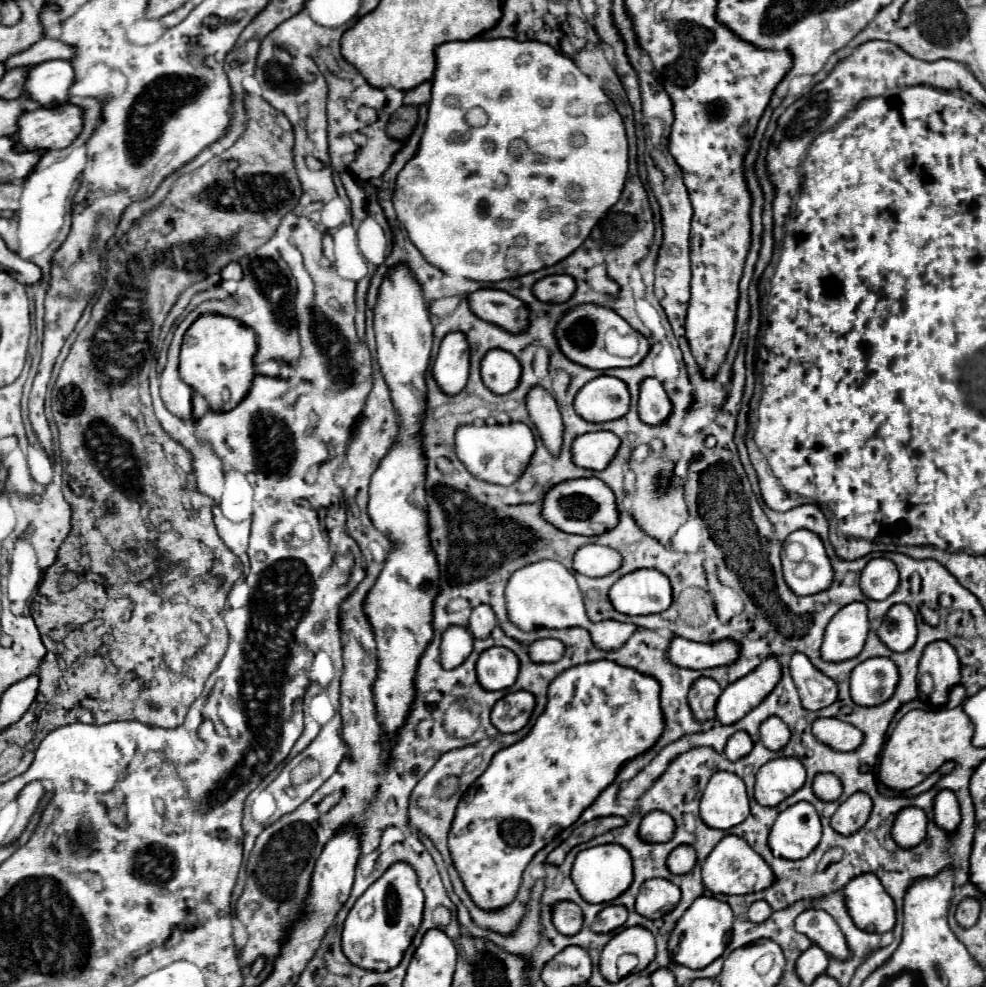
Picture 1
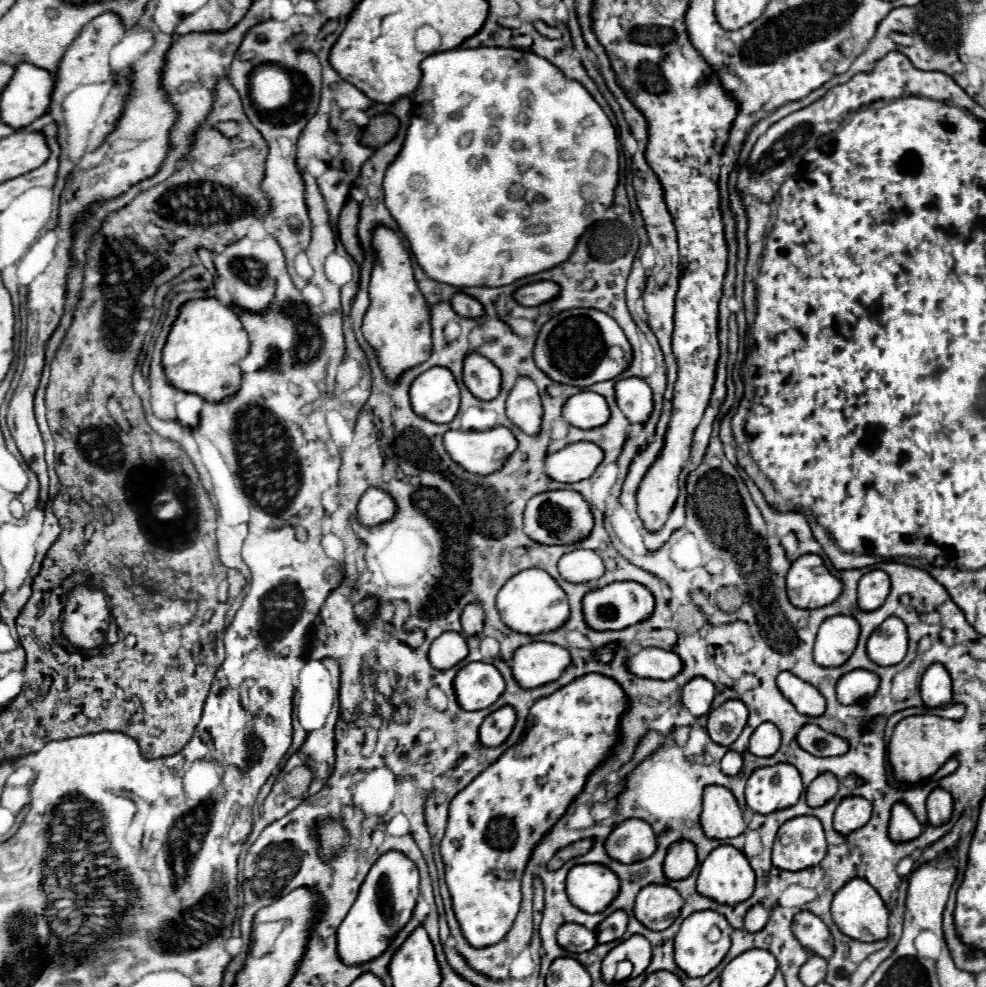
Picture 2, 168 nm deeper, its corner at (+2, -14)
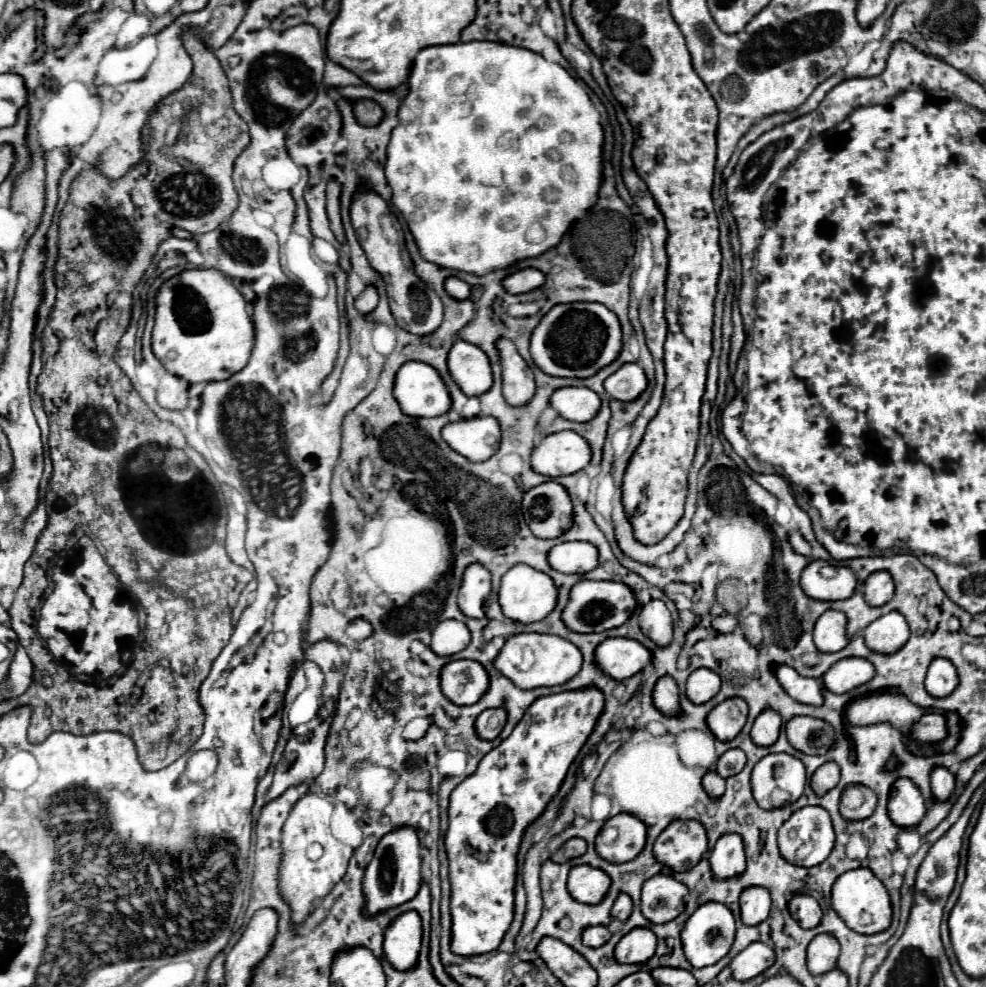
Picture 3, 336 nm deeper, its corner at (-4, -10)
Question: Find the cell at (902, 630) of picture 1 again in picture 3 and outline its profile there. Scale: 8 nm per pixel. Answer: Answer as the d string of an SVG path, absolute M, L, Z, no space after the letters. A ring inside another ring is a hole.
M890 611L864 629L864 639L872 651L894 653L910 639L910 627L898 611Z

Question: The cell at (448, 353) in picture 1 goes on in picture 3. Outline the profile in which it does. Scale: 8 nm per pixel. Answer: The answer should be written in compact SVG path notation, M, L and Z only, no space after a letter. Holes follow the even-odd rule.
M420 361L404 363L394 379L394 399L410 417L438 417L450 409L450 395L438 371Z

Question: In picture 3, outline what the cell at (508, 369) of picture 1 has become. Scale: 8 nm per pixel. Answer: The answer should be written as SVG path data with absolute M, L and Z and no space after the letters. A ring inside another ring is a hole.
M458 339L448 351L446 363L450 377L462 389L464 395L478 397L490 389L492 371L486 353L480 347Z

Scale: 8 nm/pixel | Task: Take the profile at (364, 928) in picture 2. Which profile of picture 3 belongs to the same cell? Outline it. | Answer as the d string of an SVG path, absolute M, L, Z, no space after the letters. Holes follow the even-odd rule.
M398 827L390 833L386 833L376 851L372 861L366 867L364 873L364 881L362 881L362 889L366 895L366 911L370 911L370 915L402 905L406 901L410 901L422 883L422 875L420 875L420 867L422 867L422 855L420 855L420 839L414 827Z

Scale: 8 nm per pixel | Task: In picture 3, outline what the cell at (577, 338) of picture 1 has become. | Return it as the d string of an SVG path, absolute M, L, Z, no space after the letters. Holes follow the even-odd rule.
M600 303L554 305L534 327L530 355L534 363L554 377L590 377L612 363L622 347L618 317Z

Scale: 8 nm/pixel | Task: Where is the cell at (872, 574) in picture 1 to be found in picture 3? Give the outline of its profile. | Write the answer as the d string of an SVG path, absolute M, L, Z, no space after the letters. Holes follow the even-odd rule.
M876 571L866 579L864 597L866 597L866 603L870 603L872 607L880 607L888 603L892 595L894 595L894 581L888 571Z

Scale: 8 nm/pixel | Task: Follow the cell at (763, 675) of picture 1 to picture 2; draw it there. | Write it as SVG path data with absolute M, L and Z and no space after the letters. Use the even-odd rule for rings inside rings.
M732 699L712 709L708 715L708 735L714 743L732 745L748 723L748 709L742 701Z

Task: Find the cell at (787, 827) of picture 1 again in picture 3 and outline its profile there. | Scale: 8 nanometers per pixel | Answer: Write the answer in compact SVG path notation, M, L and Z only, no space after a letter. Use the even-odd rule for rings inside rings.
M802 807L790 815L790 819L778 829L780 855L798 867L820 865L834 847L834 829L826 809L822 807Z

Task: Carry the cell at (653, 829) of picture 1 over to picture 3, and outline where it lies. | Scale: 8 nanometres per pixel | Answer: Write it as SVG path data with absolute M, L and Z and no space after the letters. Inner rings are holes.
M614 815L610 817L604 827L614 827L618 831L618 837L612 843L604 843L600 837L596 839L596 853L612 863L626 863L642 851L646 843L646 825L640 819L634 819L634 815Z

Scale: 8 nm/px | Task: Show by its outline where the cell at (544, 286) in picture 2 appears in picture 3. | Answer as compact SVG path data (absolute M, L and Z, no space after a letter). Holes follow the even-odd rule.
M528 267L528 269L520 269L520 271L514 271L514 273L506 275L506 277L502 279L502 285L504 285L504 289L506 289L508 293L518 295L518 293L532 291L534 287L540 287L540 285L542 285L542 279L544 279L542 271Z

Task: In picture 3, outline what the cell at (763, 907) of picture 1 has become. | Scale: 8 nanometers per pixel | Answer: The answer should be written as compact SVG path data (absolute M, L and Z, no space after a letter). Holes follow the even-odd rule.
M746 887L740 893L740 917L744 925L758 925L770 915L770 893L764 887Z

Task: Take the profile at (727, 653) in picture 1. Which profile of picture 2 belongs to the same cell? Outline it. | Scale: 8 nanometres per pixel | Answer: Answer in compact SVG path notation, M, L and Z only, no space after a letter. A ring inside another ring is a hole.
M642 649L630 657L628 667L638 677L652 677L652 679L672 679L676 677L684 661L674 651L664 649Z

